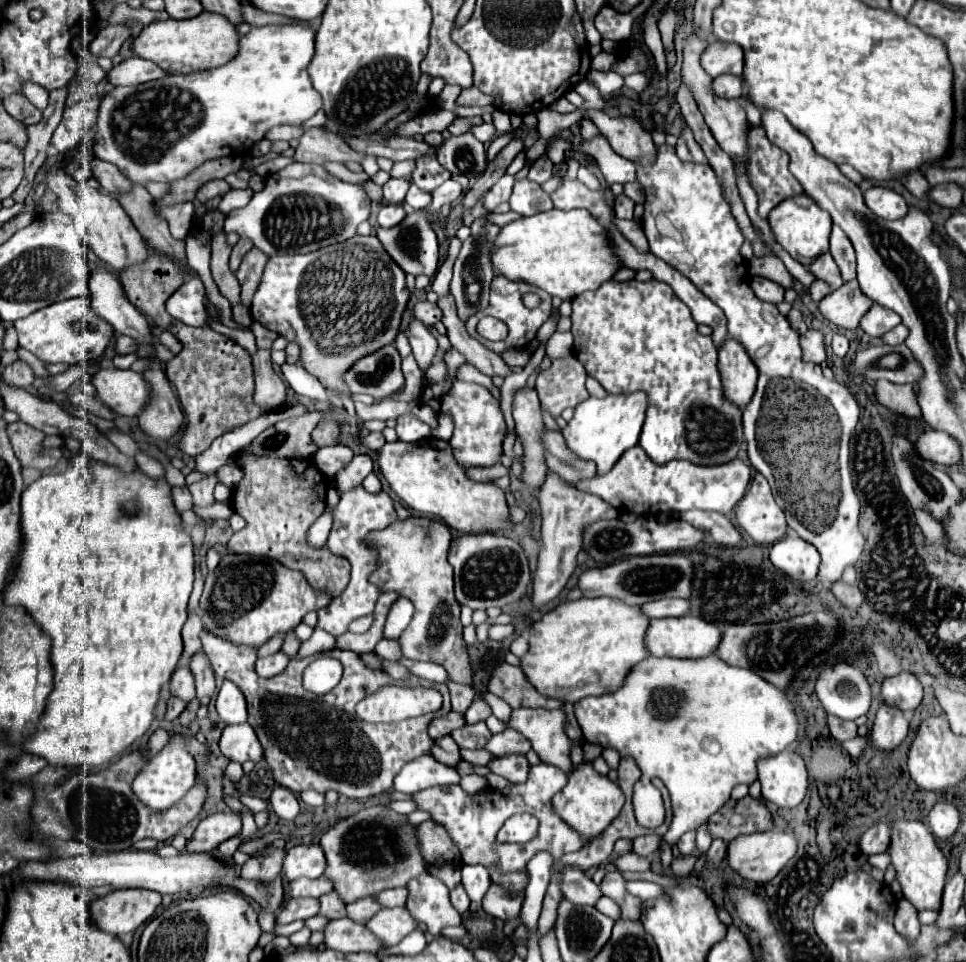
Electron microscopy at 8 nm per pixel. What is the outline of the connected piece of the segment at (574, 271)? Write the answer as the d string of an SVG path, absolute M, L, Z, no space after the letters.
M551 209L531 217L519 217L501 227L489 249L489 257L495 277L535 285L551 297L561 299L575 299L585 291L597 289L619 269L605 229L585 209Z

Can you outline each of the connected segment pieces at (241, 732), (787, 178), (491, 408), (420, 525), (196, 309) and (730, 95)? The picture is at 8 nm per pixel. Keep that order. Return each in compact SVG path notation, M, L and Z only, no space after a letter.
M249 723L227 725L223 729L219 747L227 759L239 761L239 763L245 763L247 759L257 763L263 757L261 743L259 743L259 739L257 739L257 735Z
M751 127L749 133L749 159L751 159L751 171L753 171L753 189L759 195L759 215L767 217L769 211L779 205L781 201L795 197L803 193L803 187L797 183L797 179L791 175L789 167L789 155L781 151L779 147L773 147L763 131L763 127Z
M451 347L449 351L443 353L443 361L447 365L445 379L437 381L437 383L427 383L423 393L421 393L421 401L425 405L429 405L437 415L451 415L453 417L455 431L453 431L453 437L449 443L451 443L455 461L463 469L489 467L489 465L499 463L499 457L503 453L503 439L507 433L499 401L483 385L461 381L457 377L457 369L461 365L465 365L467 359L455 347Z
M411 517L397 521L385 531L373 535L373 543L381 553L381 563L373 583L383 591L395 591L415 605L415 615L403 635L397 639L401 653L415 661L433 661L447 669L451 679L471 685L471 667L467 647L463 643L463 627L459 621L461 605L453 595L453 567L447 563L451 533L445 523L433 517Z
M191 277L167 299L167 311L185 325L203 327L207 323L207 311L203 303L205 287L199 277Z
M721 75L717 79L713 79L713 93L721 99L735 99L743 95L741 89L741 77L735 75Z

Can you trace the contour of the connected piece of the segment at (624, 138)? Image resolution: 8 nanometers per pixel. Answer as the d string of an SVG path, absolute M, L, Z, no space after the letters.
M589 109L583 113L585 119L591 119L597 129L609 139L615 153L621 157L635 161L639 165L653 165L657 157L657 147L651 141L651 135L641 127L641 123L633 117L613 119L603 111Z

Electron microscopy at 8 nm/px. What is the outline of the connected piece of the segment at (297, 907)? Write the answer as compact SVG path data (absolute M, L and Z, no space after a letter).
M289 899L277 913L277 925L285 925L297 919L309 919L317 915L317 899Z

